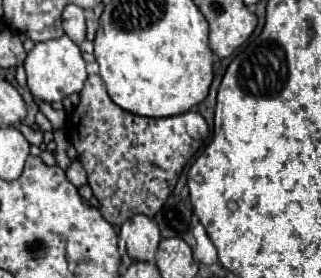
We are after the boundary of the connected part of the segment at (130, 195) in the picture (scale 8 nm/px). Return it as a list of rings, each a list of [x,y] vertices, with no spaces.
[[[91,74],[79,92],[81,102],[69,120],[69,138],[87,170],[93,196],[99,200],[101,216],[121,226],[135,214],[153,218],[173,192],[179,174],[209,138],[205,118],[189,110],[169,118],[145,118],[119,108],[107,94],[99,74]]]

